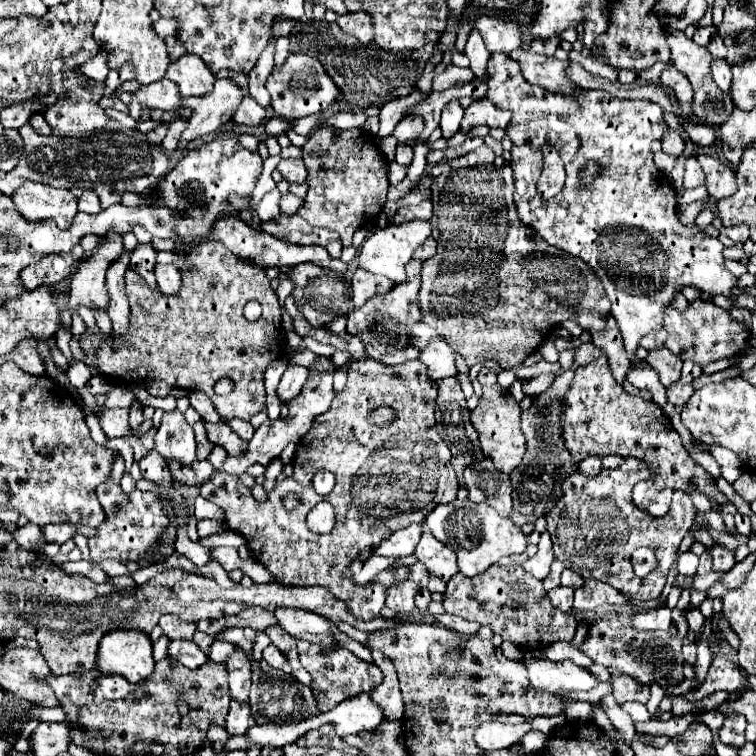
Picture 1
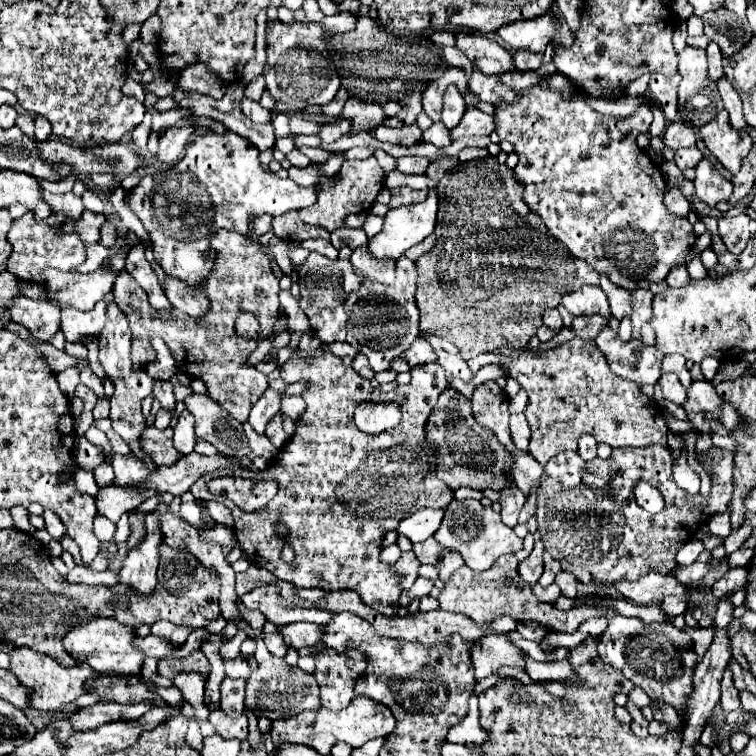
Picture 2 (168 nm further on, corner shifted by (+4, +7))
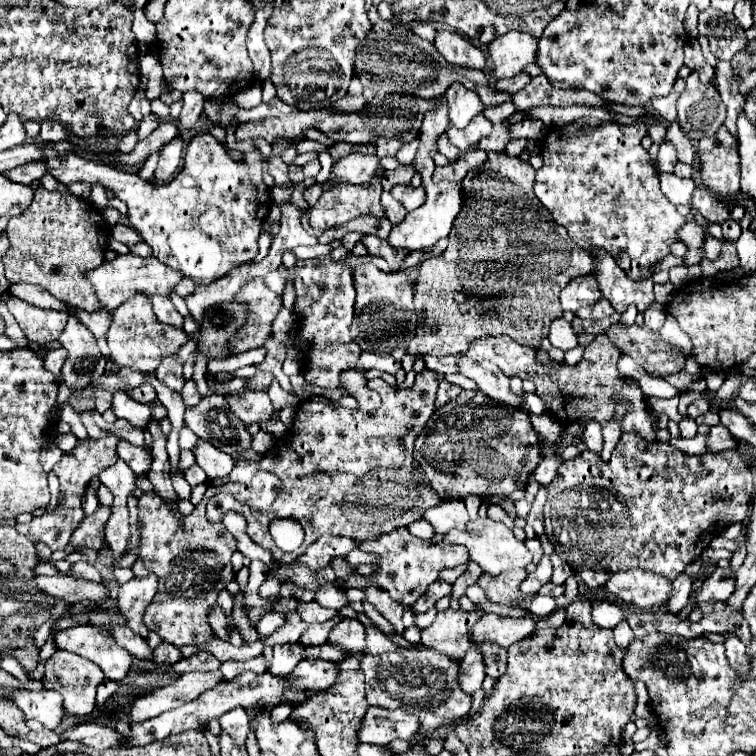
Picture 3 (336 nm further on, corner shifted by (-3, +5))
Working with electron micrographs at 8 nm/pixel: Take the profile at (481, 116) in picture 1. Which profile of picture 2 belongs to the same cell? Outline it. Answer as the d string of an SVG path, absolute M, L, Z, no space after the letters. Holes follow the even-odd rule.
M467 108L459 126L449 130L449 136L451 136L451 140L463 138L463 136L475 138L475 136L489 136L493 130L495 130L493 116L481 112L479 108Z

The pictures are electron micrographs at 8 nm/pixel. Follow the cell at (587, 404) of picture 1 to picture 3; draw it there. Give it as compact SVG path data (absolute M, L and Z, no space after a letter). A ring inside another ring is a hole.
M598 334L586 348L584 356L576 366L568 366L566 360L556 360L558 368L554 368L554 360L540 362L536 358L536 350L530 346L522 346L514 342L508 336L484 336L480 340L474 340L466 356L474 360L492 360L504 376L518 376L520 380L532 380L536 384L536 396L544 400L548 416L552 416L564 430L560 432L556 444L562 442L562 436L566 434L566 426L570 422L600 422L606 424L616 414L616 396L624 402L630 402L630 410L626 412L624 420L620 422L622 432L632 432L642 436L646 442L656 442L656 426L652 416L648 414L650 408L646 404L646 398L638 384L628 384L626 376L618 372L618 358L620 350L608 340L606 334Z

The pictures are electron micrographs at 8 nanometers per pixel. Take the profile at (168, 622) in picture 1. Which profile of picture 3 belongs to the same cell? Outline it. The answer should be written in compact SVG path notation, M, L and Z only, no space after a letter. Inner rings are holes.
M160 642L156 648L154 648L154 660L158 662L158 666L170 666L174 662L178 662L182 658L180 654L180 648L172 642Z

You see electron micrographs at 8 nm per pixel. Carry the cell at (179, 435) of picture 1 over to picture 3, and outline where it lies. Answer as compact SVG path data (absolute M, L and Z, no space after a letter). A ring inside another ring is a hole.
M166 356L162 358L160 366L156 368L156 378L168 386L174 392L180 392L184 386L184 378L182 378L182 366L178 362L178 356Z

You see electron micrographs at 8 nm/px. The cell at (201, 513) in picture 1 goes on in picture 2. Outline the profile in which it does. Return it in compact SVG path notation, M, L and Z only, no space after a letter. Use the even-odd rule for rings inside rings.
M207 502L207 514L209 514L217 524L223 524L223 526L227 526L227 528L231 528L231 526L233 526L231 510L229 510L225 504Z

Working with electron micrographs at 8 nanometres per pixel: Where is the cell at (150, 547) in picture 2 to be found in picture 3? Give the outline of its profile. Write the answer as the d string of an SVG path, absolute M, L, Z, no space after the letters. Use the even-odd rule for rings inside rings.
M148 574L144 578L132 578L118 590L118 606L122 616L126 618L128 626L144 638L148 636L148 628L142 622L142 614L156 596L156 592L158 592L156 574Z

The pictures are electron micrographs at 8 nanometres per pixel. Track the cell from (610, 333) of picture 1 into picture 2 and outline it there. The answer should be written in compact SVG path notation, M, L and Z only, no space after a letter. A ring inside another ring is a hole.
M583 286L577 292L569 292L561 298L561 304L573 314L573 316L585 316L585 314L605 314L611 316L607 296L599 286Z

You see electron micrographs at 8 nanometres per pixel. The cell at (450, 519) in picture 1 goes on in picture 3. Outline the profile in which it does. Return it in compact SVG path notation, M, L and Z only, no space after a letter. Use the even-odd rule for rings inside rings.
M488 516L484 518L478 518L474 522L468 522L466 524L466 530L450 530L444 540L450 540L454 544L462 544L468 548L468 554L470 558L488 574L502 574L502 572L508 572L508 570L514 570L514 568L526 568L530 562L532 562L532 554L528 552L528 548L524 546L522 540L518 540L514 536L514 532L504 526L502 522L494 522L490 520Z

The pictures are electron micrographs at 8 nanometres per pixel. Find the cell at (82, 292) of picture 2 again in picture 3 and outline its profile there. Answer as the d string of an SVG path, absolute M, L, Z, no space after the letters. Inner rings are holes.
M134 254L118 256L112 262L104 262L98 268L88 270L84 276L90 280L92 290L98 296L100 304L108 310L116 310L122 302L126 302L128 298L132 298L136 294L146 294L146 296L170 294L174 290L174 286L178 284L178 280L182 278L180 272L176 272L174 268L168 268L160 260L156 260L152 256L140 258L140 256L134 256Z

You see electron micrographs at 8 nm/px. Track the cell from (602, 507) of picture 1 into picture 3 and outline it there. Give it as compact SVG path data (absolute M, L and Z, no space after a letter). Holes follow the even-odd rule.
M622 434L616 450L606 462L594 456L594 452L584 450L561 464L548 486L544 526L554 552L570 564L574 574L580 576L588 588L600 588L612 574L630 568L652 570L674 580L684 572L686 564L696 560L702 550L710 546L714 536L722 534L732 522L748 518L752 496L752 470L734 450L690 456L666 442L648 444L646 440L640 440L640 436Z

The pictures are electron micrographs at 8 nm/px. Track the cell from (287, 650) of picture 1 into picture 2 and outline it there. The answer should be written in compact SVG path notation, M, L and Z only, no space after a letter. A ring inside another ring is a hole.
M297 622L297 624L287 624L281 626L279 632L283 634L285 642L289 648L301 650L305 646L315 646L321 640L321 634L325 634L325 628L319 624L309 624L309 622Z

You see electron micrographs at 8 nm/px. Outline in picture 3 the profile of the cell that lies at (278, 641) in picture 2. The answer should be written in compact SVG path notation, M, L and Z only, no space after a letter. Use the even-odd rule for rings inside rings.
M276 644L270 672L278 674L278 676L286 676L288 672L292 672L298 666L298 662L302 658L304 658L302 644Z

